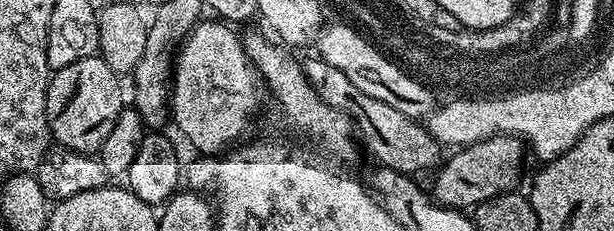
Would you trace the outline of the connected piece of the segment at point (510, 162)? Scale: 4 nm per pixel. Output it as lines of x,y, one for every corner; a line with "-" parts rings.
491,135
489,139
471,143
469,147
453,150
452,156
449,159
447,156
439,164
430,194
443,207
474,209
482,201
502,195
517,186
515,183
520,179
524,151
526,155
525,144
514,135

